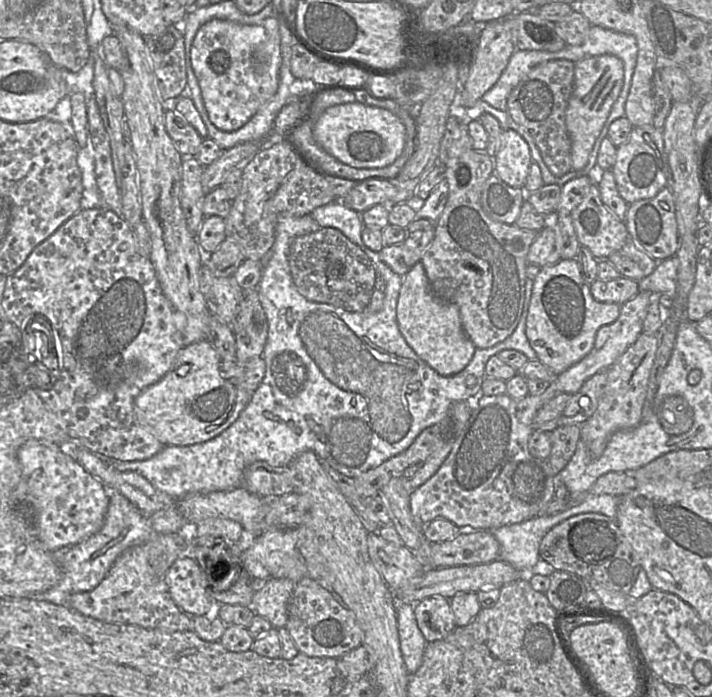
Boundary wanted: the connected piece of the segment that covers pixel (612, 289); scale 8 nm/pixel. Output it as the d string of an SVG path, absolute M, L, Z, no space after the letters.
M620 277L609 281L599 279L589 285L593 298L602 303L624 304L634 298L638 292L638 281Z

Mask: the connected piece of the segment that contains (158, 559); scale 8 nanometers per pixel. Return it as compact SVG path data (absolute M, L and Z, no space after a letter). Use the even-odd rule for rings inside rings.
M181 533L157 534L150 541L131 547L114 562L100 584L91 591L69 598L69 606L82 615L115 624L132 624L165 631L193 631L194 616L184 613L172 599L166 575L174 562L184 556Z

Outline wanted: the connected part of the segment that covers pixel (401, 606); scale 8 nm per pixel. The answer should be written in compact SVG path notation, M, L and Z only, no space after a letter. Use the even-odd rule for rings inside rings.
M395 595L394 604L401 653L406 669L412 675L422 664L424 651L428 642L417 625L414 605L401 601Z

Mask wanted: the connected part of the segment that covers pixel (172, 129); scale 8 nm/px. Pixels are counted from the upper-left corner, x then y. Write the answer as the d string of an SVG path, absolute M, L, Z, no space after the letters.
M166 110L165 129L174 146L183 157L195 157L203 138L187 120L175 110Z

